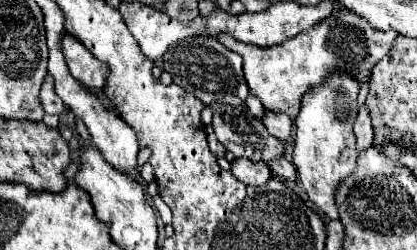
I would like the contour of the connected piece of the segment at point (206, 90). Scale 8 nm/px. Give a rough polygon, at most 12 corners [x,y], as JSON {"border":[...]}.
{"border":[[215,37],[163,55],[173,83],[211,105],[247,97],[241,55]]}

